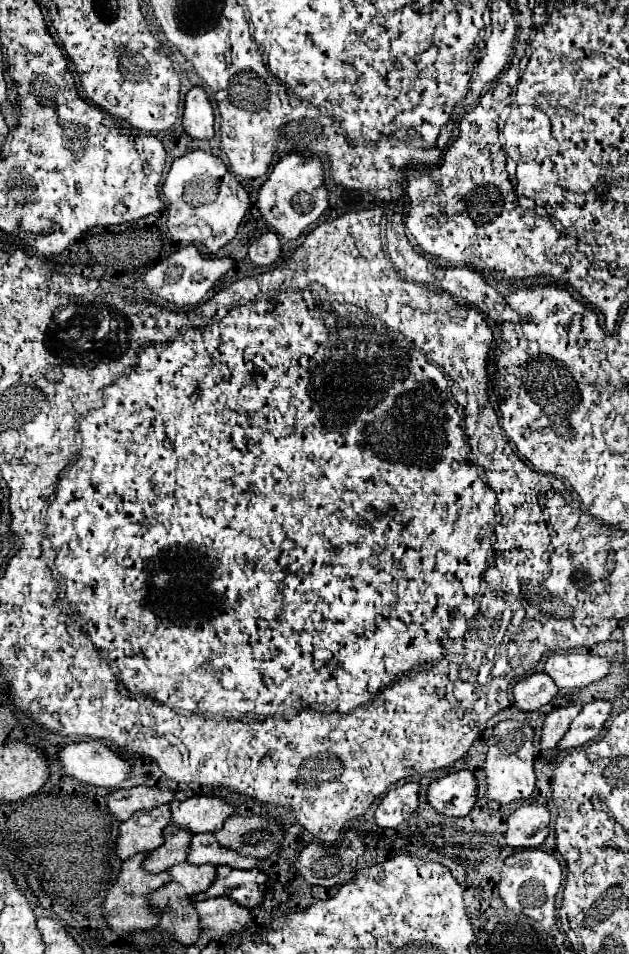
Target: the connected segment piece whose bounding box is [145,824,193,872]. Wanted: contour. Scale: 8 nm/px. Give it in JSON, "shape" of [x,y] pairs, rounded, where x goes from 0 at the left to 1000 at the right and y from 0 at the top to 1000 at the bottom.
{"shape":[[[269,864],[259,876],[262,876],[262,885],[237,893],[231,901],[234,914],[262,914],[266,910],[297,901],[300,881],[307,878],[307,874],[294,872],[294,868],[281,868],[281,864]]]}

